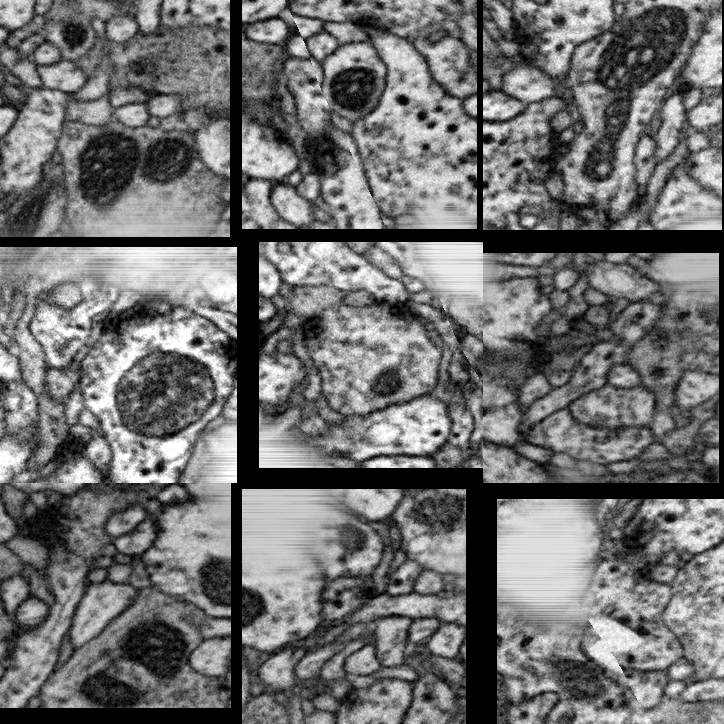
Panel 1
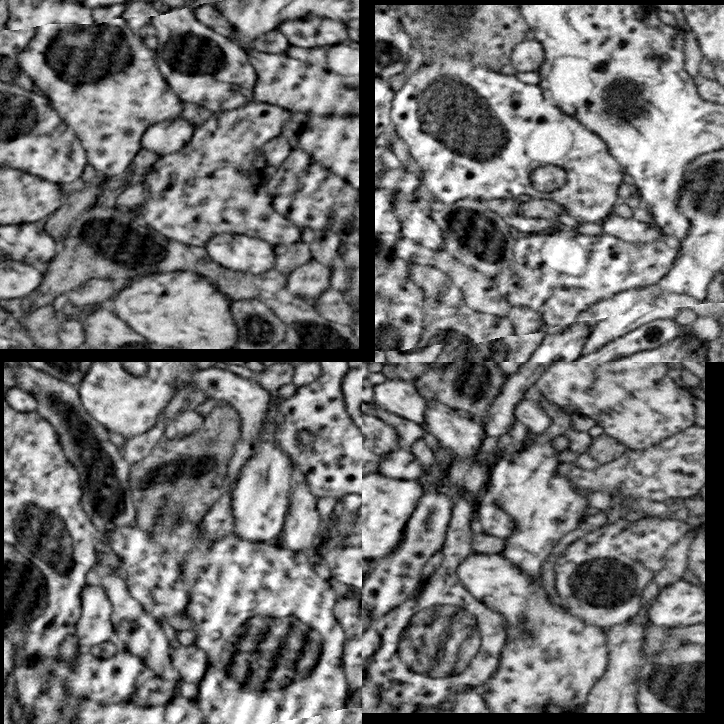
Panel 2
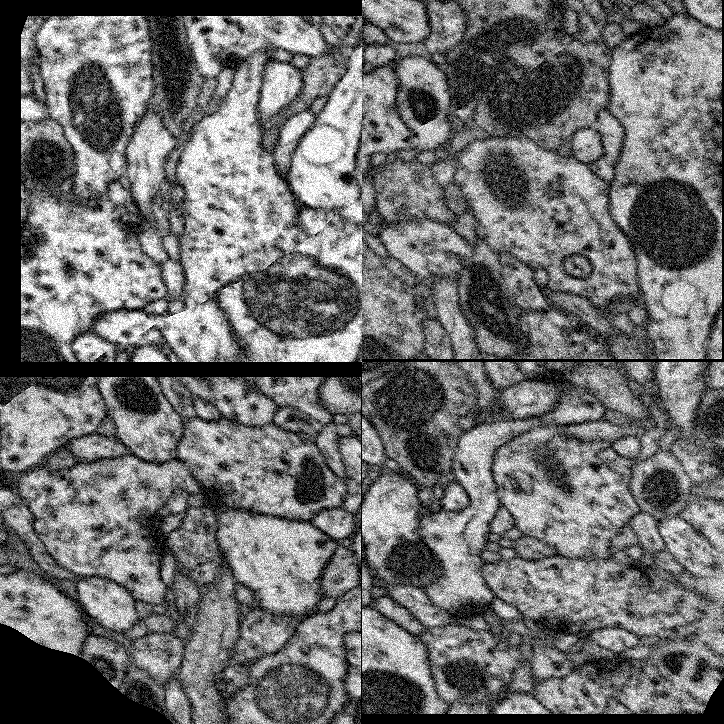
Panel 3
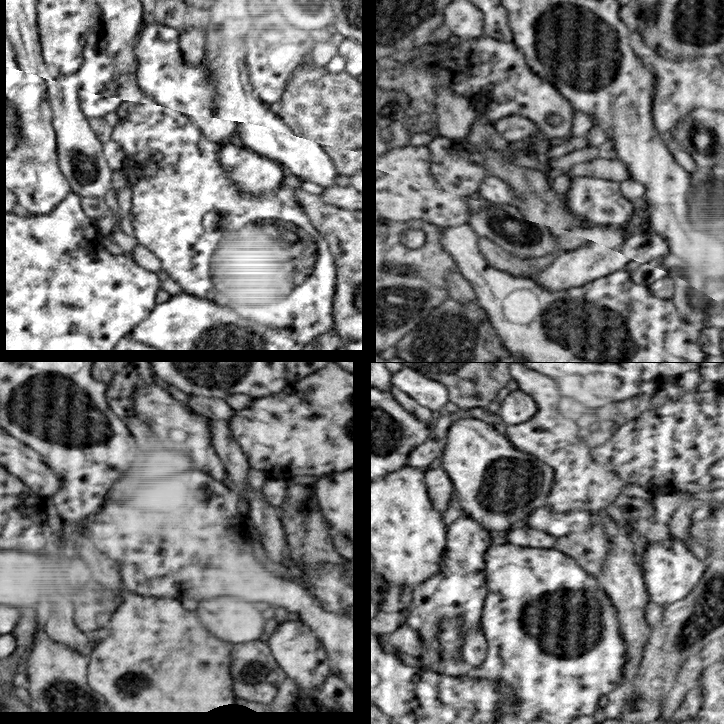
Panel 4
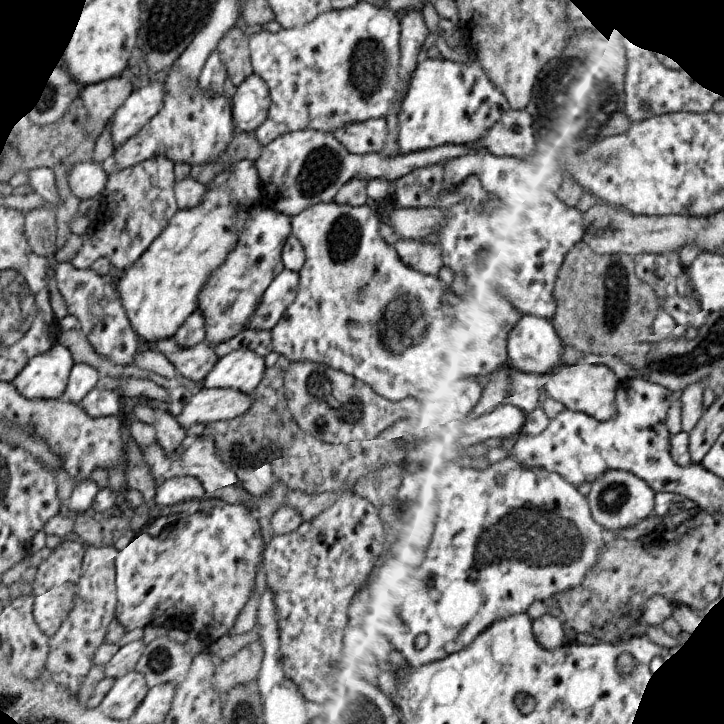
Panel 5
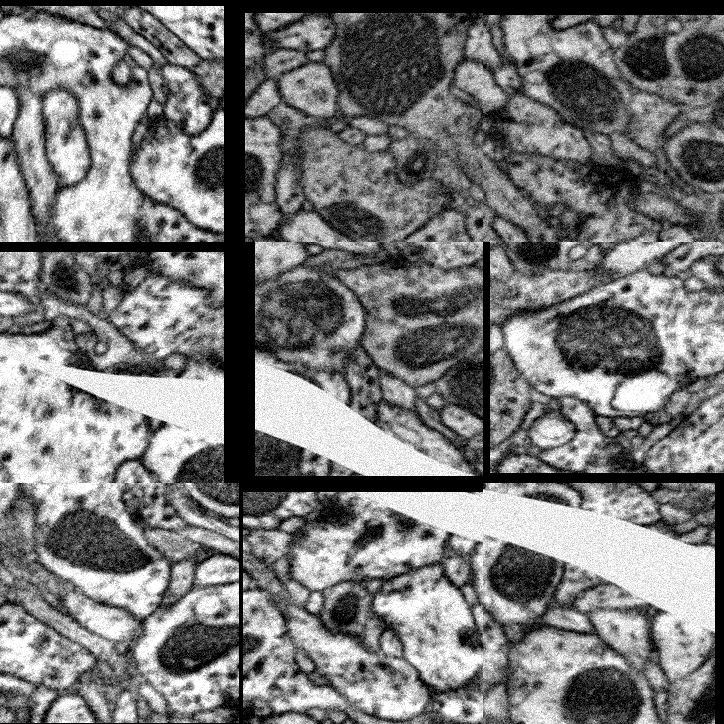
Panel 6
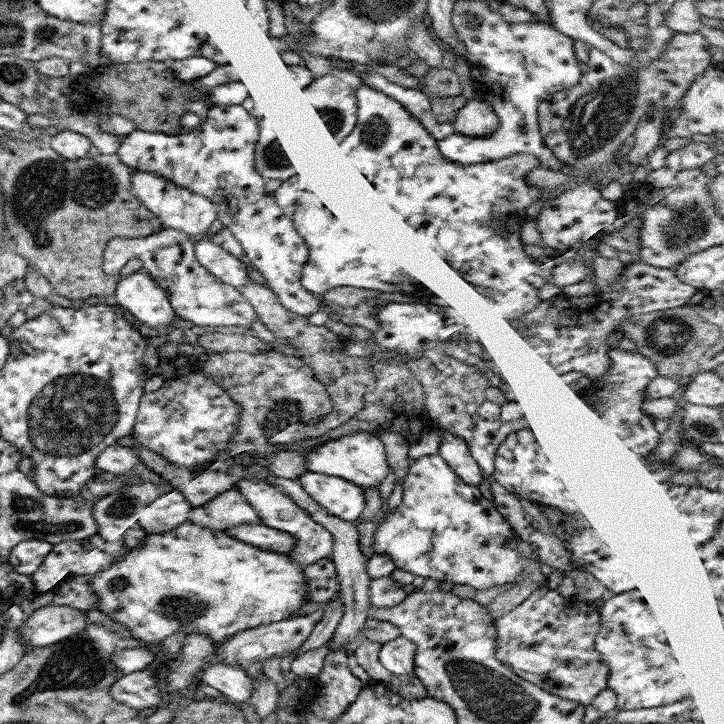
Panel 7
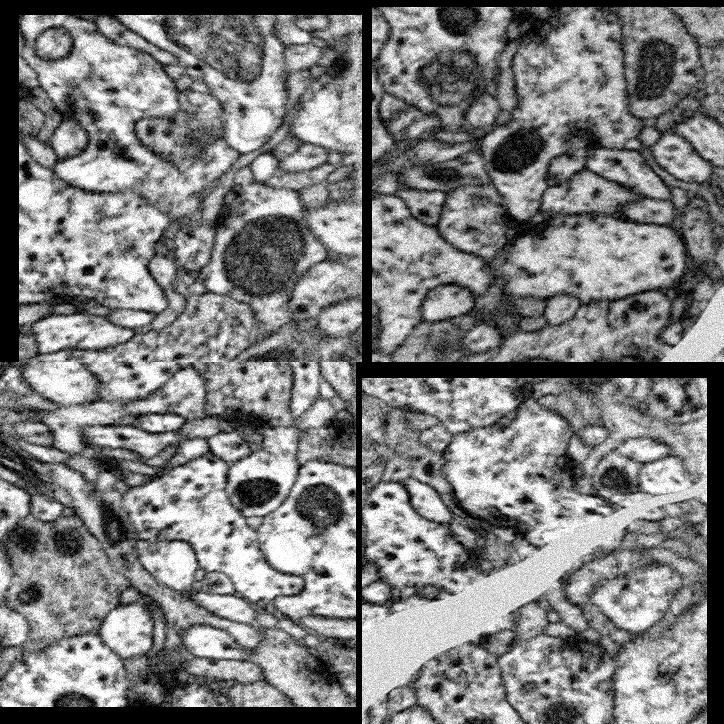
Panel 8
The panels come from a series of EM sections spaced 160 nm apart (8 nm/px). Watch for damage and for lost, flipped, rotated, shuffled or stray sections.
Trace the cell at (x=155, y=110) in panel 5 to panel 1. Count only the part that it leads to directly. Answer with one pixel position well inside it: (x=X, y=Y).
(x=212, y=658)

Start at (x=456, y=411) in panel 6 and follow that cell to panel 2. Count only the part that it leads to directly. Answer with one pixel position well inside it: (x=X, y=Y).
(x=402, y=399)

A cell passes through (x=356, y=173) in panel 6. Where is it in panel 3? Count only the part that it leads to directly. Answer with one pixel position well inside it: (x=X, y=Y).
(x=406, y=190)

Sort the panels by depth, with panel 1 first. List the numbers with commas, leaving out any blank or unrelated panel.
1, 7, 8, 5, 2, 3, 4, 6

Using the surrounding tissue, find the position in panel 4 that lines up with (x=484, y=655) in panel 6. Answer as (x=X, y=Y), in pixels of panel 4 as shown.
(x=460, y=575)

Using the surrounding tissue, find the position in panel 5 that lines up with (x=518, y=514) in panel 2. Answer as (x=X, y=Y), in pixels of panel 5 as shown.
(x=83, y=431)

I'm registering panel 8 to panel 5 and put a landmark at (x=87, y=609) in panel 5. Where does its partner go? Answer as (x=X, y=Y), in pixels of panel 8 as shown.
(x=625, y=574)

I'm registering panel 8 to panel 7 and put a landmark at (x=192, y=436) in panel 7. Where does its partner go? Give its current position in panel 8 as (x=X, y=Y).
(x=572, y=90)

